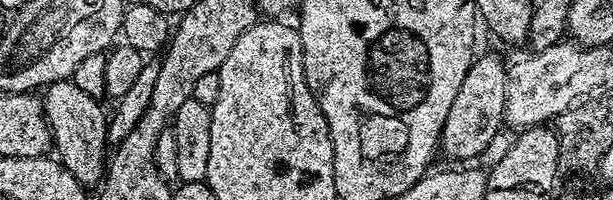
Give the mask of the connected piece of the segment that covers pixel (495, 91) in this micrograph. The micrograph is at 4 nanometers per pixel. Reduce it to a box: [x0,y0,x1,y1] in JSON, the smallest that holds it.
[440,55,507,160]

